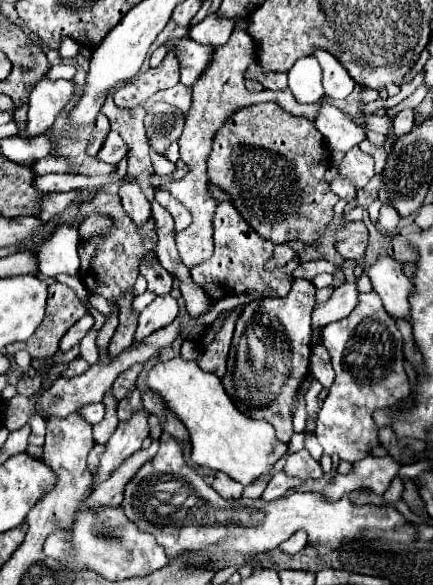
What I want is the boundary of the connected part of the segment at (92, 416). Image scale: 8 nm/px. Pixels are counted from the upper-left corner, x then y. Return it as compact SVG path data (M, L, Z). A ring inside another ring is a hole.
M99 402L99 404L89 404L89 406L83 406L79 412L81 412L81 416L87 418L87 422L97 424L97 422L101 422L103 416L105 416L105 406L103 406L101 402Z

